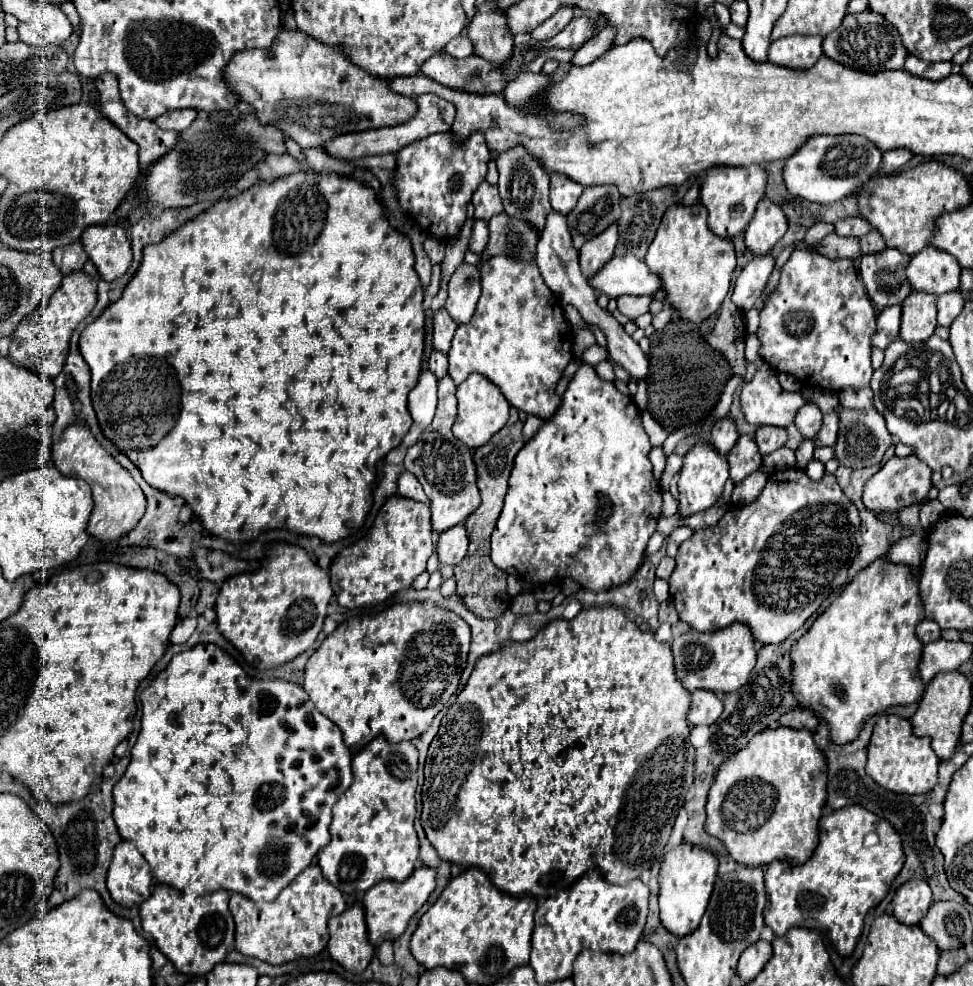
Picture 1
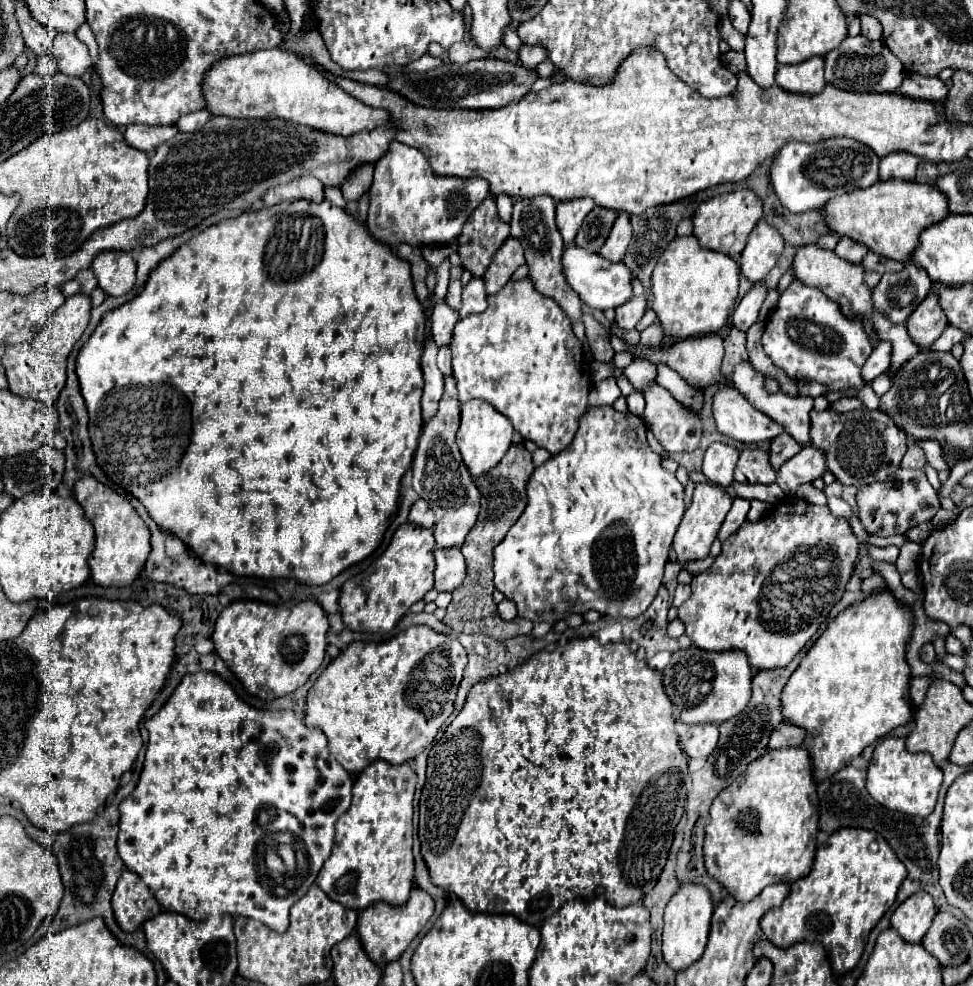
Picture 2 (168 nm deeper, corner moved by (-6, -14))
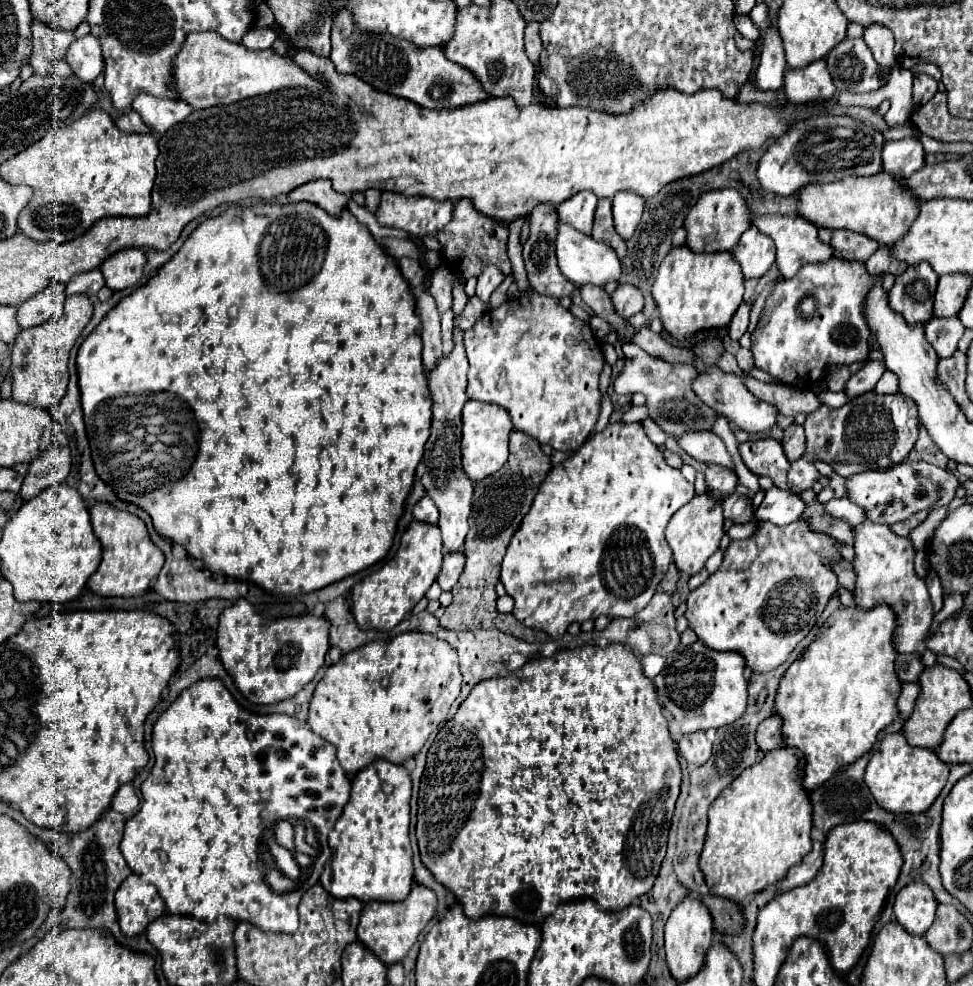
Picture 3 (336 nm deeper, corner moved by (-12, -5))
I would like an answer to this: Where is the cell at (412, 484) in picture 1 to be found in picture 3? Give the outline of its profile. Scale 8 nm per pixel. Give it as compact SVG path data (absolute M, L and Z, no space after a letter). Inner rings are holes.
M422 496L422 498L414 504L414 518L416 518L416 520L422 520L422 522L436 524L436 522L438 522L438 508L436 508L436 504L434 504L428 496Z

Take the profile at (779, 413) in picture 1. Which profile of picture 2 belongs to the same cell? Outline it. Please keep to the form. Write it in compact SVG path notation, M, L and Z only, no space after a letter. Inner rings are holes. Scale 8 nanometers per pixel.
M718 389L712 411L718 431L744 443L772 441L782 433L778 423L754 409L736 389Z

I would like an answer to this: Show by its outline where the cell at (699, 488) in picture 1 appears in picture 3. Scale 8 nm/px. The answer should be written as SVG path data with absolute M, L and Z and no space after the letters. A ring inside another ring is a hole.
M708 494L694 496L686 506L682 506L666 526L666 540L674 550L674 562L680 572L696 574L704 568L704 562L718 550L720 538L724 536L724 516L722 502Z

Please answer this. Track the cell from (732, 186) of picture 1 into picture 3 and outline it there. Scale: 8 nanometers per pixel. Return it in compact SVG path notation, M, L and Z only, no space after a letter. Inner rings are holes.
M736 188L704 192L684 220L684 228L688 230L686 242L694 252L720 252L720 250L730 252L732 248L736 248L736 242L740 240L742 232L748 230L750 226L752 210L748 208L746 200Z

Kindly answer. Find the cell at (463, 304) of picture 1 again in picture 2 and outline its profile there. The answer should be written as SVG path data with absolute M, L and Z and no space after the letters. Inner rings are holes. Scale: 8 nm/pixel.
M474 277L462 293L462 309L460 309L460 317L472 315L472 313L482 313L488 303L486 303L486 285L482 283L482 279Z

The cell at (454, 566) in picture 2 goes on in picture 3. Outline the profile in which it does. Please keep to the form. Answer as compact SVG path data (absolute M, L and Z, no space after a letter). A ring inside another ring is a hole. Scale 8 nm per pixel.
M450 552L444 556L444 562L438 574L438 584L442 586L442 590L452 590L452 586L458 582L464 570L464 564L466 564L464 552Z

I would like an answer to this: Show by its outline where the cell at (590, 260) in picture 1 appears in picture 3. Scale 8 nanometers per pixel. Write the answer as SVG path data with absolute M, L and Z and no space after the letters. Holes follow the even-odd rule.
M616 194L612 200L612 210L614 210L614 228L620 234L622 240L632 238L644 210L644 198L636 194Z

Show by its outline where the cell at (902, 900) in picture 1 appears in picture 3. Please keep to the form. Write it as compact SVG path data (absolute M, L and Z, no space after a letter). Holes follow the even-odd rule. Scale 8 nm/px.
M910 882L896 896L894 916L904 926L904 930L922 936L934 922L936 906L938 902L928 886L922 882Z

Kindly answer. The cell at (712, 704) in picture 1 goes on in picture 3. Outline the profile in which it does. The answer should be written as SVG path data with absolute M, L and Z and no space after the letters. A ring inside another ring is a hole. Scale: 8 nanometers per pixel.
M698 730L698 732L690 732L690 734L682 734L682 738L678 742L678 750L686 762L694 762L700 766L710 758L712 742L708 740L704 730Z

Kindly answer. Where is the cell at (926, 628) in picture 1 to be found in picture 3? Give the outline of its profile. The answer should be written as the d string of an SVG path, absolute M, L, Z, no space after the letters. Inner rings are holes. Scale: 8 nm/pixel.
M898 654L896 674L900 676L902 682L918 680L922 672L924 672L924 664L922 664L922 658L918 654Z

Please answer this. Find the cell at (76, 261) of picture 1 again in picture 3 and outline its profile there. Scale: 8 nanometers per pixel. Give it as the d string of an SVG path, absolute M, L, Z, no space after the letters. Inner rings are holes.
M92 268L92 270L86 270L86 272L80 272L76 274L68 286L66 286L66 292L68 294L88 294L90 298L96 298L98 290L104 286L104 278L102 278L102 272L98 268Z

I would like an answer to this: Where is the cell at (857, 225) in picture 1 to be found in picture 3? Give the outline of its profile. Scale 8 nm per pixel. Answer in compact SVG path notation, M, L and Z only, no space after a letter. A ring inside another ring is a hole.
M836 230L832 234L830 244L834 244L836 250L840 250L840 256L856 262L866 262L878 248L876 240L850 230Z

